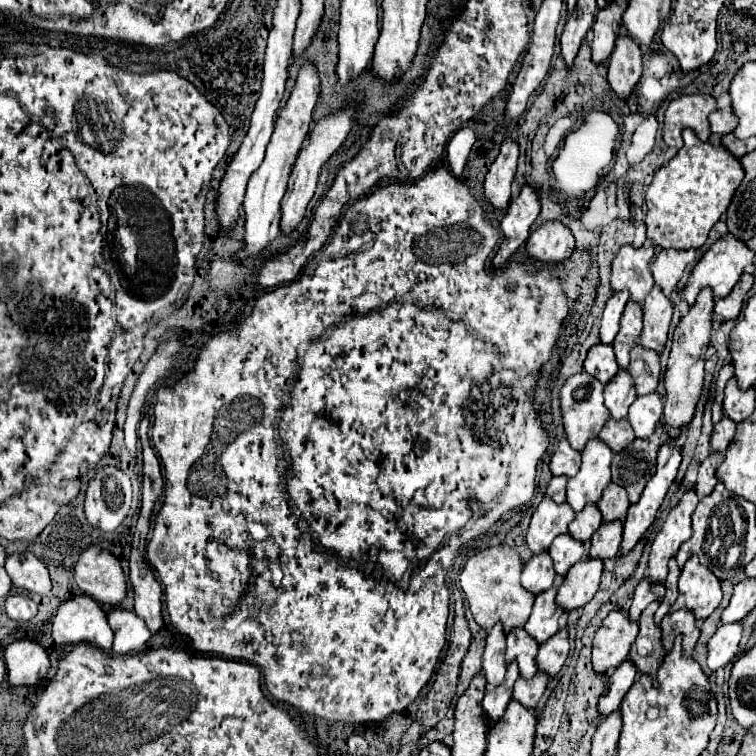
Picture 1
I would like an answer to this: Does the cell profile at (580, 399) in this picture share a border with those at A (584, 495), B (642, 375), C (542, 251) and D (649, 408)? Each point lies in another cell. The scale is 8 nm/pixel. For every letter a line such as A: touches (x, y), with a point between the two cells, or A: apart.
A: touches (587, 442)
B: apart
C: apart
D: apart

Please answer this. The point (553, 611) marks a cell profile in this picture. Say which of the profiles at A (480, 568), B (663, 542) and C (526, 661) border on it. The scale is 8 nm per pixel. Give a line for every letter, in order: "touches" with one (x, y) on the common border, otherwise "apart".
A: touches (531, 611)
B: apart
C: touches (531, 636)

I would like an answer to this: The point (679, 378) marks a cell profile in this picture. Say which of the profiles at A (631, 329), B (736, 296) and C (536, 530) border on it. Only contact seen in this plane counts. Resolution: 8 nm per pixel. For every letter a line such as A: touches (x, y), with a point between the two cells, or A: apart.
A: apart
B: touches (713, 308)
C: apart

